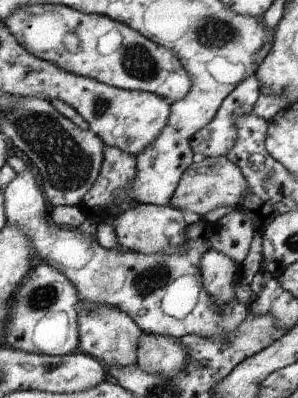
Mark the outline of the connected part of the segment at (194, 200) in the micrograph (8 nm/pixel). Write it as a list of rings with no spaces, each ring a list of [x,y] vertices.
[[[226,157],[198,158],[181,175],[170,205],[180,212],[196,213],[203,217],[217,207],[234,209],[241,200],[241,195],[245,193],[245,187],[247,181],[243,179],[241,170]]]

